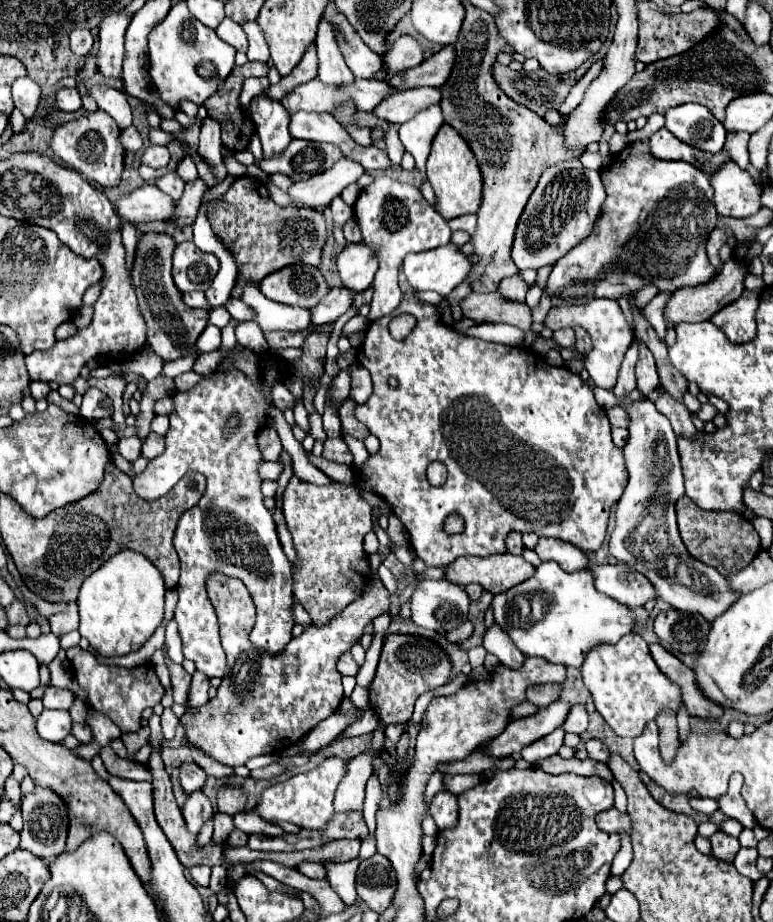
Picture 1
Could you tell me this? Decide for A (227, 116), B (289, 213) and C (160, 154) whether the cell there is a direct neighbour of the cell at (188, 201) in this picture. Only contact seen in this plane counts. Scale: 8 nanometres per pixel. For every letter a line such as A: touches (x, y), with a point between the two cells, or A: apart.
A: apart
B: touches (202, 196)
C: apart

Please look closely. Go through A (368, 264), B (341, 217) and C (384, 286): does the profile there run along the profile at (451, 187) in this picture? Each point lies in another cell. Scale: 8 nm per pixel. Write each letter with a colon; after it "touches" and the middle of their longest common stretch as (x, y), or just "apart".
A: apart
B: apart
C: touches (440, 214)

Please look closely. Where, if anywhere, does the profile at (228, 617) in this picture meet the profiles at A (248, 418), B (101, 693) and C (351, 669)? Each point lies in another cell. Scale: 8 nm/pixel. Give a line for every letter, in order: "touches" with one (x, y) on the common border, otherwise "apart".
A: touches (253, 621)
B: apart
C: touches (337, 661)

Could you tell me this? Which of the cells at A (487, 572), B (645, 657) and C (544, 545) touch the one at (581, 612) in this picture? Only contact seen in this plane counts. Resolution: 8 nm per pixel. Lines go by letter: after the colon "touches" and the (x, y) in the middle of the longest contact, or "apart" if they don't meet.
A: touches (518, 584)
B: touches (604, 643)
C: touches (562, 568)

